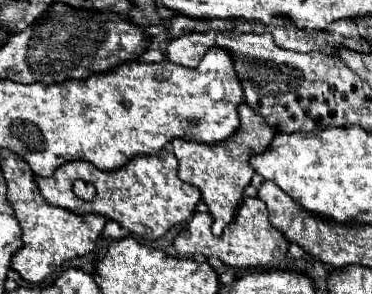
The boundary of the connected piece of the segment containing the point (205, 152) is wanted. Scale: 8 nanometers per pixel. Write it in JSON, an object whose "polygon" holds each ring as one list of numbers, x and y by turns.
{"polygon":[[245,103,239,105,239,117,241,117,239,129,221,143,203,145,203,143,193,143,193,141,185,141,185,139,171,141,173,153,179,159,179,179,201,189,203,201,215,219,215,223,213,223,215,233,219,233,225,225,229,225,233,221,237,207,243,199,243,189,251,183,251,177,255,171,249,167,249,157,263,153,271,145,273,135,275,135,275,129,271,129,265,123,265,119,261,115,257,115]]}

